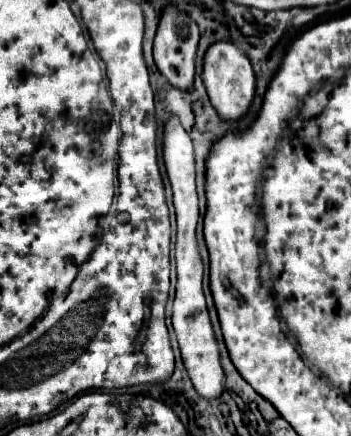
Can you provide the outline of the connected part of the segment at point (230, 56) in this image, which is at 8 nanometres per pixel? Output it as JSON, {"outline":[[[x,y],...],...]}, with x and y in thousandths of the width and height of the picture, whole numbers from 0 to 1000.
{"outline":[[[613,96],[590,110],[584,133],[578,133],[578,193],[590,202],[590,216],[601,225],[601,239],[613,243],[613,252],[624,252],[624,261],[635,261],[641,275],[681,275],[726,216],[726,170],[715,156],[715,142],[704,133],[704,124],[664,96]]]}

